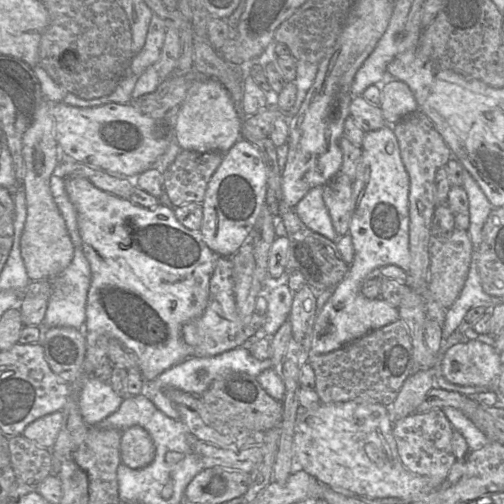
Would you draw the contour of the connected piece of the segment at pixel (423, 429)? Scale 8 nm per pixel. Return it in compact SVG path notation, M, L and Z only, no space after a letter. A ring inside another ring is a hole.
M442 409L416 412L393 423L392 433L404 467L412 473L427 477L434 489L447 484L447 476L457 461L452 449L453 426Z

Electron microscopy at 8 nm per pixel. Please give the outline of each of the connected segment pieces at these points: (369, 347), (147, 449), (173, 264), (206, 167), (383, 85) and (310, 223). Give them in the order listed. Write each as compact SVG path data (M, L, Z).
M401 318L374 329L326 354L311 353L309 364L315 373L315 389L321 403L341 403L356 398L375 400L390 406L404 381L411 375L413 347L405 321Z
M131 426L123 431L121 438L122 463L132 469L148 466L155 457L155 445L149 433L141 426Z
M67 177L64 183L77 213L83 252L91 269L83 327L87 343L86 360L95 371L108 360L107 340L115 338L136 354L144 381L153 381L192 356L192 348L182 337L182 327L204 313L209 300L210 278L219 256L208 248L199 230L187 229L178 221L174 210L165 205L158 203L152 208L138 206L130 199L96 188L85 178Z
M180 150L174 162L163 173L163 192L166 192L171 203L176 207L183 204L197 202L202 203L208 182L221 164L225 152L197 152L192 150Z
M391 76L375 84L381 91L380 107L387 124L394 125L404 116L419 110L410 87Z
M323 186L310 189L296 204L294 211L310 230L334 242L338 240L338 234L323 200Z

